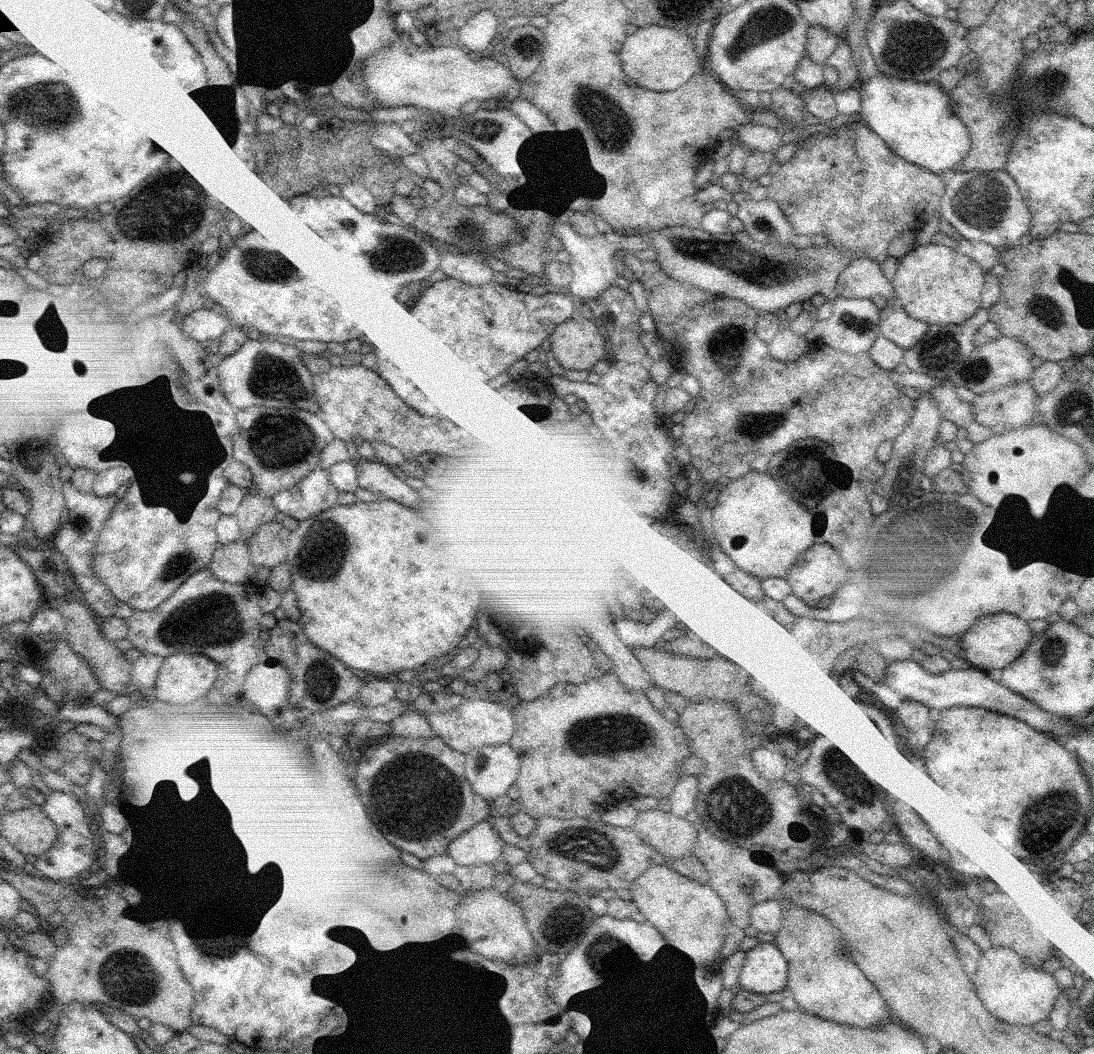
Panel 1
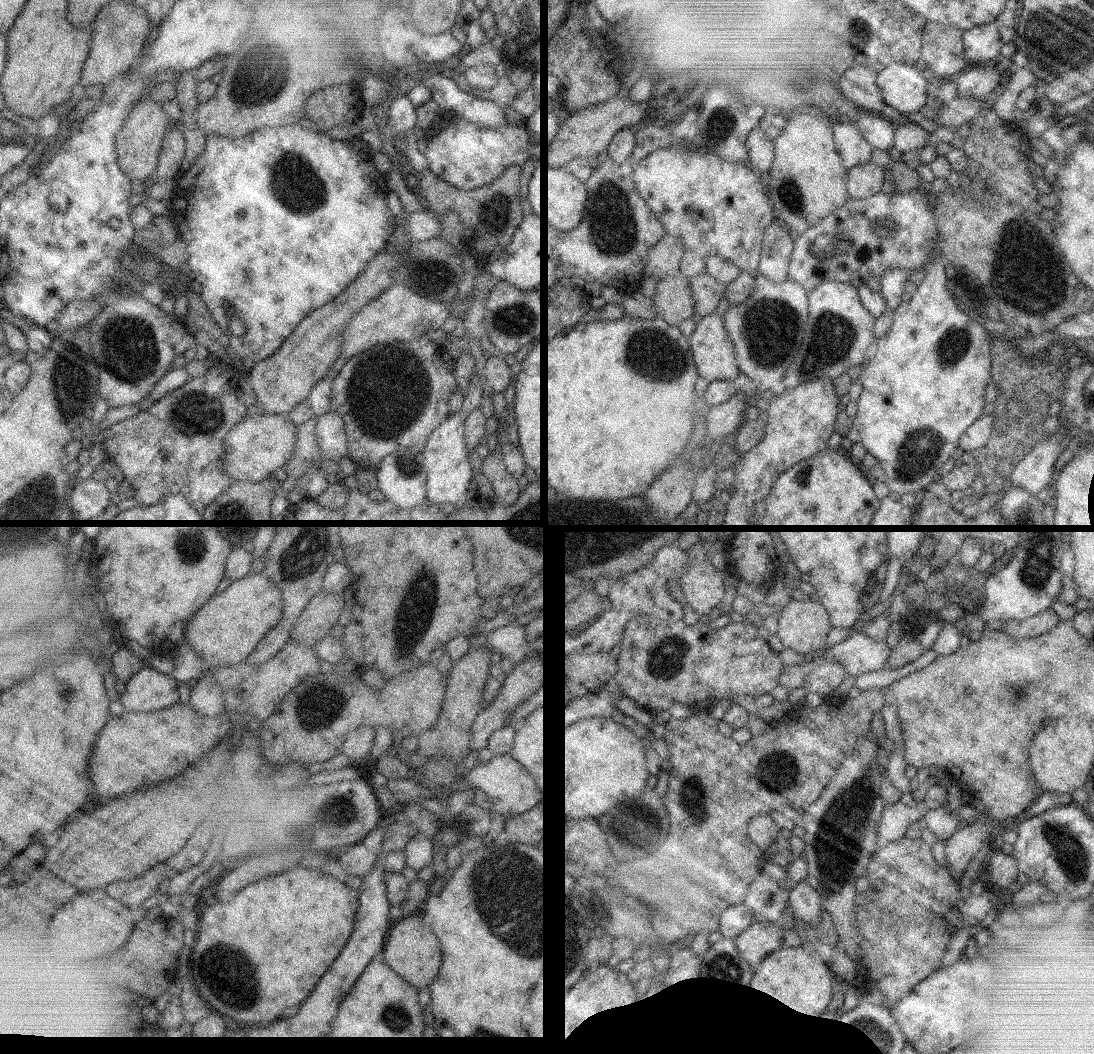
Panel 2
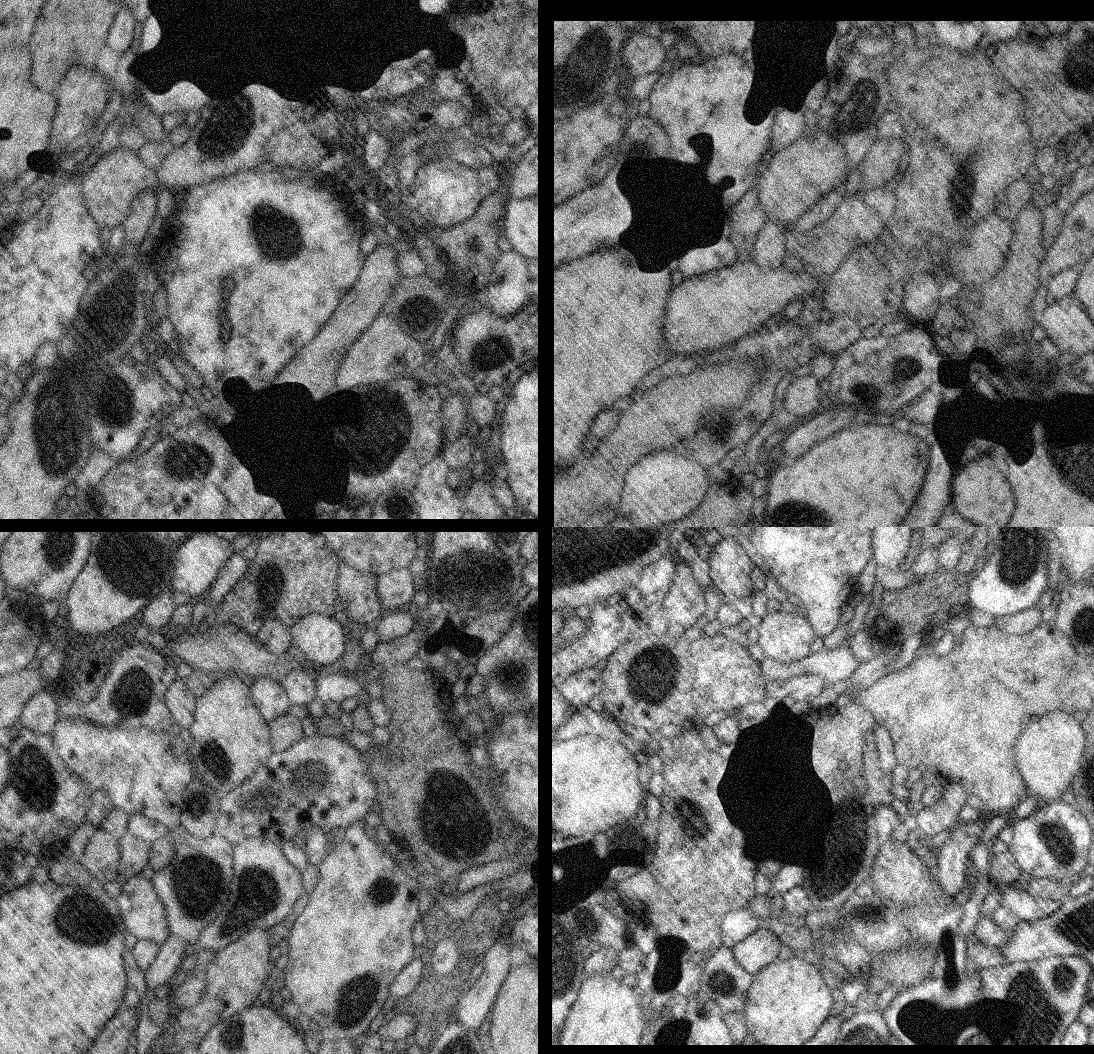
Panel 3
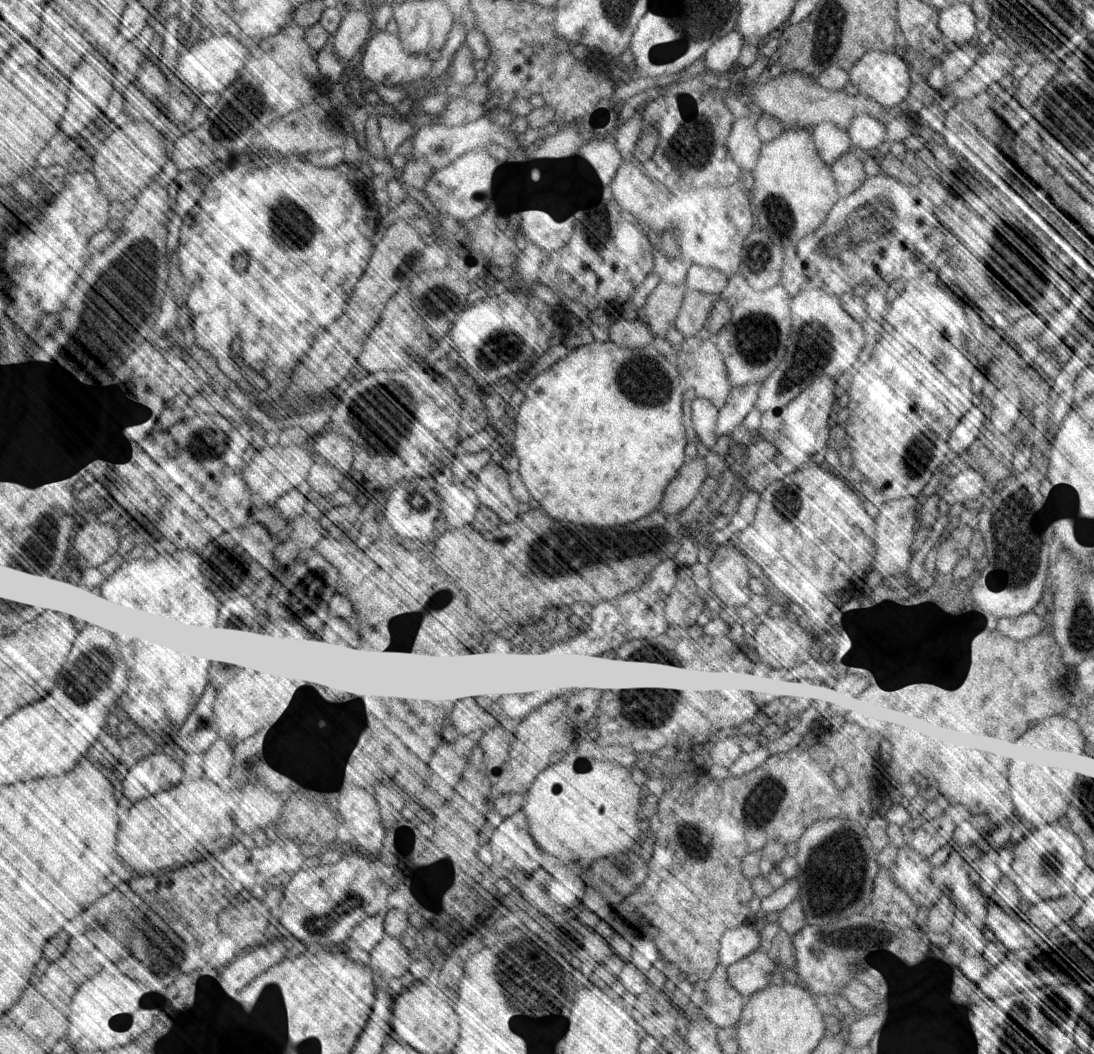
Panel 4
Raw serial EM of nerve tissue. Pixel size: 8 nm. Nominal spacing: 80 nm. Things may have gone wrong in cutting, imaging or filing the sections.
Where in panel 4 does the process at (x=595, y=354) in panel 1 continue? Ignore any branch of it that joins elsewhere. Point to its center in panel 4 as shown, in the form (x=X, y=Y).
(x=778, y=643)

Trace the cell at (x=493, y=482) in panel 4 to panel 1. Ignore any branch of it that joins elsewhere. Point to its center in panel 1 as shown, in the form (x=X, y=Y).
(x=490, y=659)

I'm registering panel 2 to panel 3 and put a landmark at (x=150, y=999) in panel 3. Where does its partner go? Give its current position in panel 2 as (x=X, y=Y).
(x=719, y=438)

